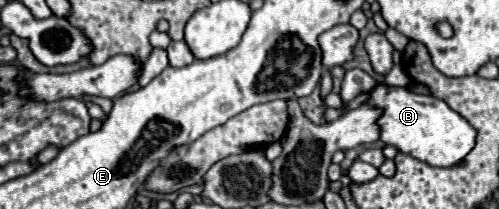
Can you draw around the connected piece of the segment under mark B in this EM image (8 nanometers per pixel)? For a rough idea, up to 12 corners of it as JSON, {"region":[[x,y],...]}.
{"region":[[377,82],[381,142],[431,166],[475,146],[471,124],[435,96]]}

